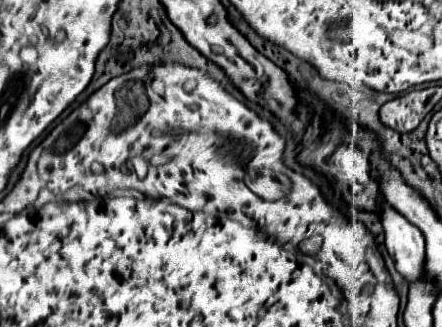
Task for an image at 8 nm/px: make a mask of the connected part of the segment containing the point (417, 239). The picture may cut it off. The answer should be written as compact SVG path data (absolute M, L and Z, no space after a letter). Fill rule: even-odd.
M383 208L381 222L385 228L385 246L395 260L397 272L407 282L417 282L425 274L425 238L395 208Z

